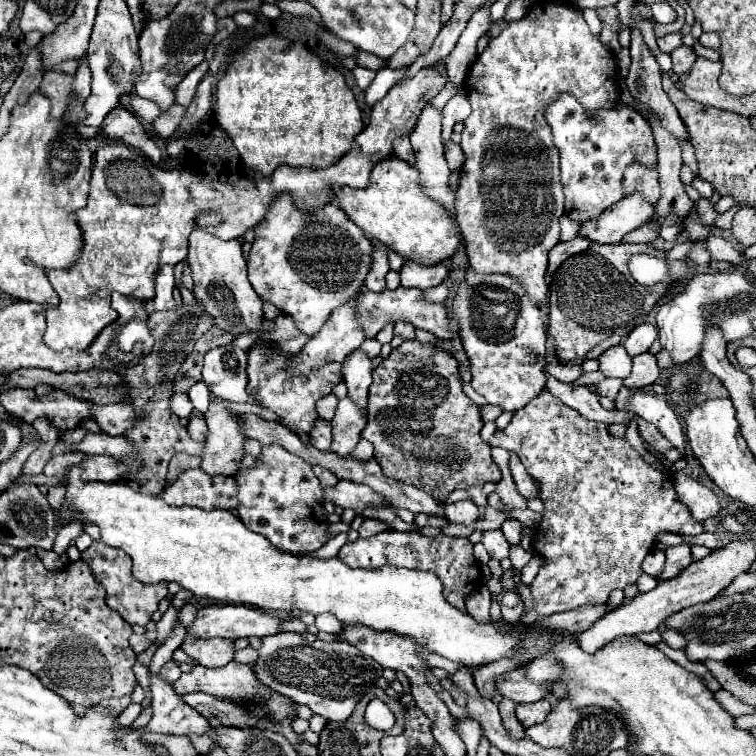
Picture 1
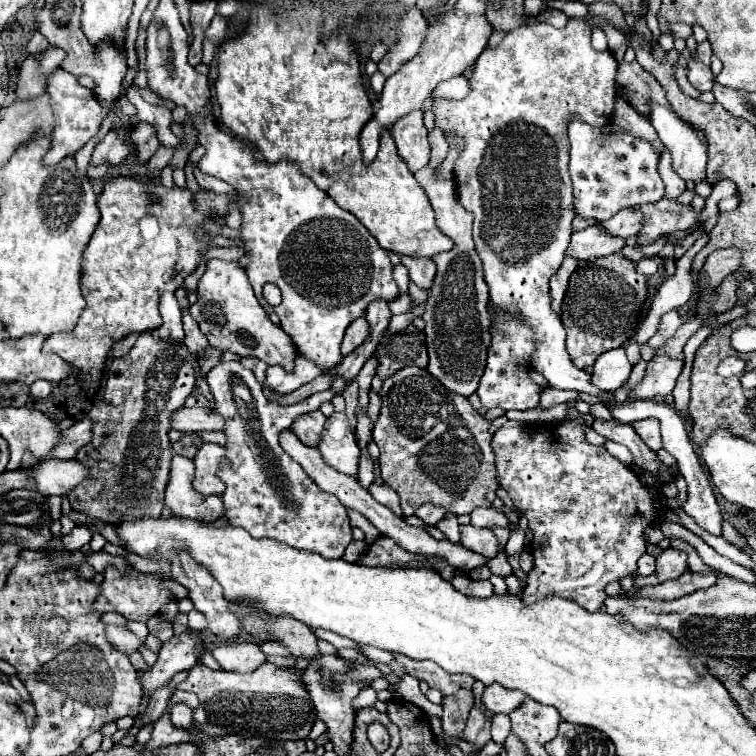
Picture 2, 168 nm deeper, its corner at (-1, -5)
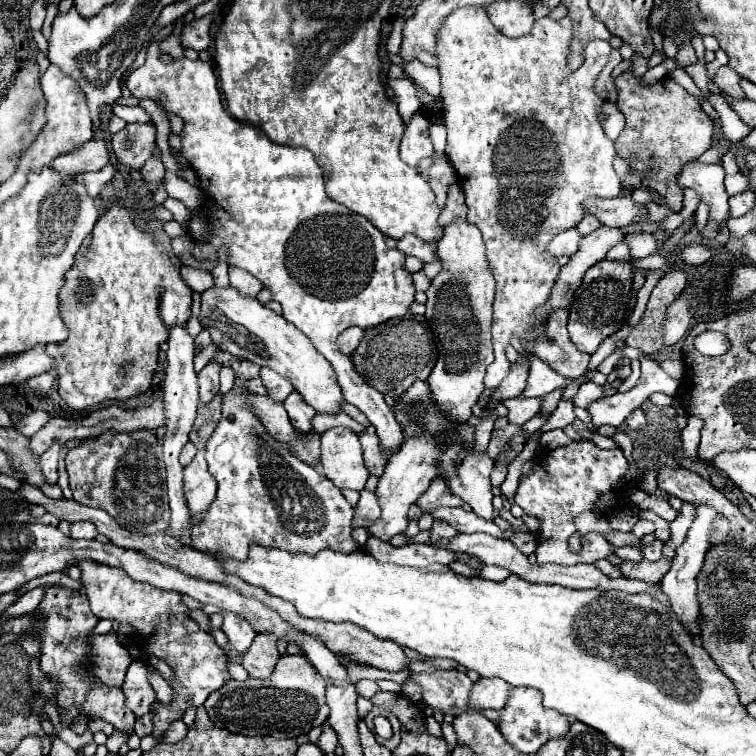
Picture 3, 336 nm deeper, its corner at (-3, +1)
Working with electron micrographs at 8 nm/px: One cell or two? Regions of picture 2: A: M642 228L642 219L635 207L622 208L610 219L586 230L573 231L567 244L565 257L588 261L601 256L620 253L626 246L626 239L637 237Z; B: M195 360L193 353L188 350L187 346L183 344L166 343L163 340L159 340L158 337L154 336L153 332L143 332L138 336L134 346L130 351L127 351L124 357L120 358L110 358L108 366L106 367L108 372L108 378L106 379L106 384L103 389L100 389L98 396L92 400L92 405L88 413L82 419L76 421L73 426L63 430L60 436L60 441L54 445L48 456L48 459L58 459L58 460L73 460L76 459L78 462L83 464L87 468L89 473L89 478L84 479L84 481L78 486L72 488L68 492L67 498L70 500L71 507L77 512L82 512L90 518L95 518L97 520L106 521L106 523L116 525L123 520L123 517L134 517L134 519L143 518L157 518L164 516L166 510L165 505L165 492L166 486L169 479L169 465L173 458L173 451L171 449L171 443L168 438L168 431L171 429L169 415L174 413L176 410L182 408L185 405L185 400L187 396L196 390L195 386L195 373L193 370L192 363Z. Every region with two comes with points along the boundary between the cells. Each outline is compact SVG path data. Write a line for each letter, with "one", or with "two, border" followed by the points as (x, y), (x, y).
A: two, border (599, 224), (607, 234), (624, 240)
B: two, border (85, 417), (91, 422), (91, 440), (75, 454), (75, 458)

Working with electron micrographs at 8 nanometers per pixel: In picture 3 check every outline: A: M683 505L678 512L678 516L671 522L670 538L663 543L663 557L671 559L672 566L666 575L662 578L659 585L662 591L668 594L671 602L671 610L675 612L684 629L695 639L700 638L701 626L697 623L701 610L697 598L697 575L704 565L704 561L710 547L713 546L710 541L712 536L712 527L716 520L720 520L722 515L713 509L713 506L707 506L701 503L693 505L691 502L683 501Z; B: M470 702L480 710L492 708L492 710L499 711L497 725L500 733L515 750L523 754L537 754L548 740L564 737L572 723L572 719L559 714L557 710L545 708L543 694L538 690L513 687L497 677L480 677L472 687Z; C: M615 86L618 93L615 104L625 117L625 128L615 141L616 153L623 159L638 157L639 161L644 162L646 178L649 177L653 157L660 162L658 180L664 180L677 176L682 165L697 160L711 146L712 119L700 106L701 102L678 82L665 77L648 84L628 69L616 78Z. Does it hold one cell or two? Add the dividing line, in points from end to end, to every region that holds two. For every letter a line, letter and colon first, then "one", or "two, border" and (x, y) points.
A: two, border (695, 505), (691, 523), (684, 538), (675, 549), (674, 557), (671, 559)
B: two, border (513, 687), (509, 691), (505, 703), (498, 710)
C: one

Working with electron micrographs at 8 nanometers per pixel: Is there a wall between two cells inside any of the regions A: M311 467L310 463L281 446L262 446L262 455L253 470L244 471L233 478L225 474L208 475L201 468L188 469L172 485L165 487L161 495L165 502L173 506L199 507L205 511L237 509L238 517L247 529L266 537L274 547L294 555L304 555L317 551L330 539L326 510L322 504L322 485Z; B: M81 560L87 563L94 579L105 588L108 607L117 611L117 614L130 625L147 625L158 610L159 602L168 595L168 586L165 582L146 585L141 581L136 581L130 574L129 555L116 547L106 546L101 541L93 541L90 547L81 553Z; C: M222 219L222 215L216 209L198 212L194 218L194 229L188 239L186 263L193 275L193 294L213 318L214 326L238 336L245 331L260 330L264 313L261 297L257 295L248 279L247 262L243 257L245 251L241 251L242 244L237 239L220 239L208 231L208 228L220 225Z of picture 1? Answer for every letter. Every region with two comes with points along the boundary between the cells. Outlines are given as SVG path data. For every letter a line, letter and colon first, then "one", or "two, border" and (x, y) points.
A: two, border (236, 478), (237, 493), (237, 508)
B: one
C: one

